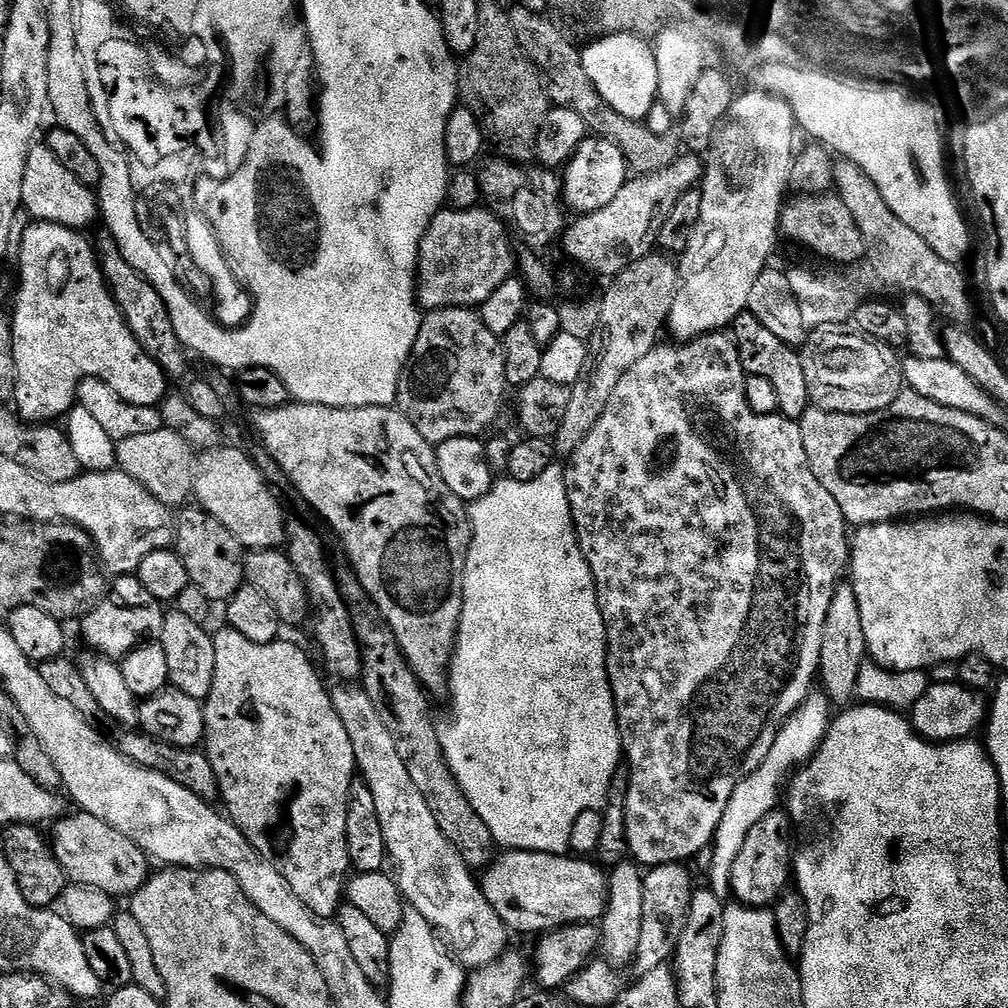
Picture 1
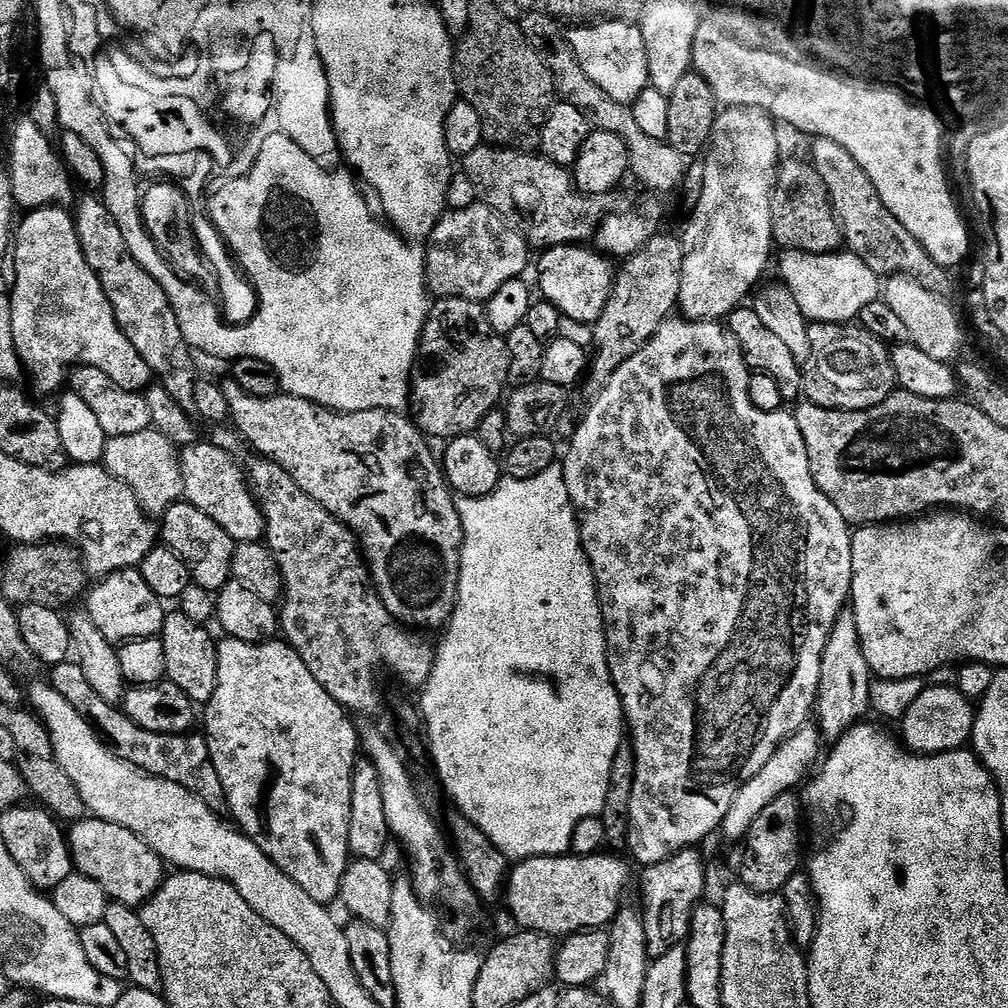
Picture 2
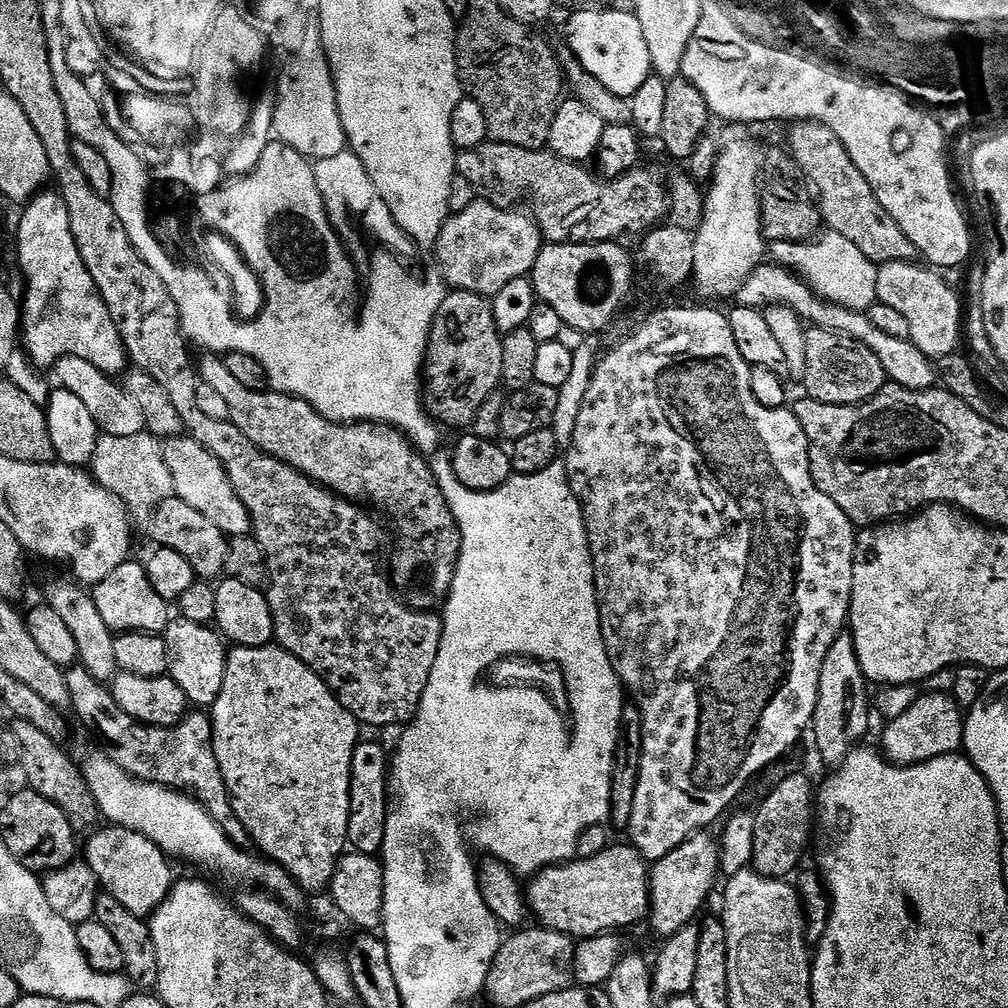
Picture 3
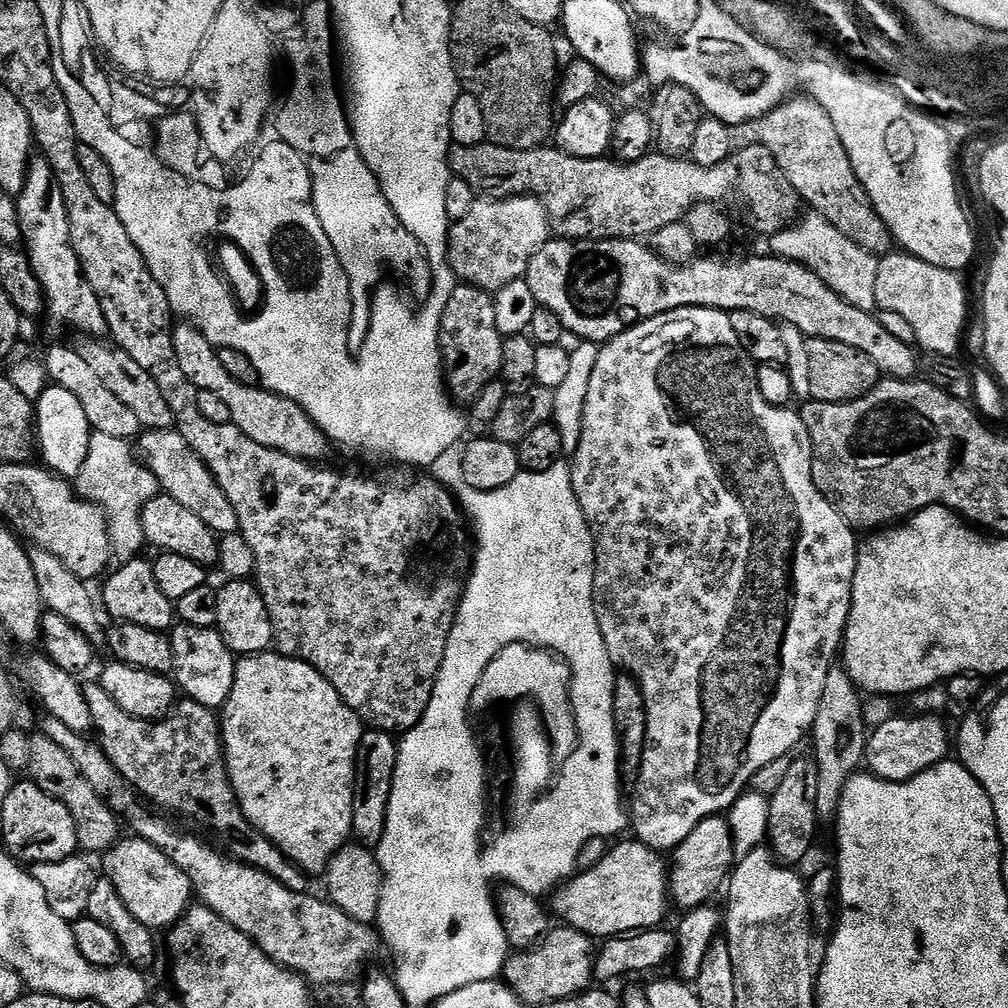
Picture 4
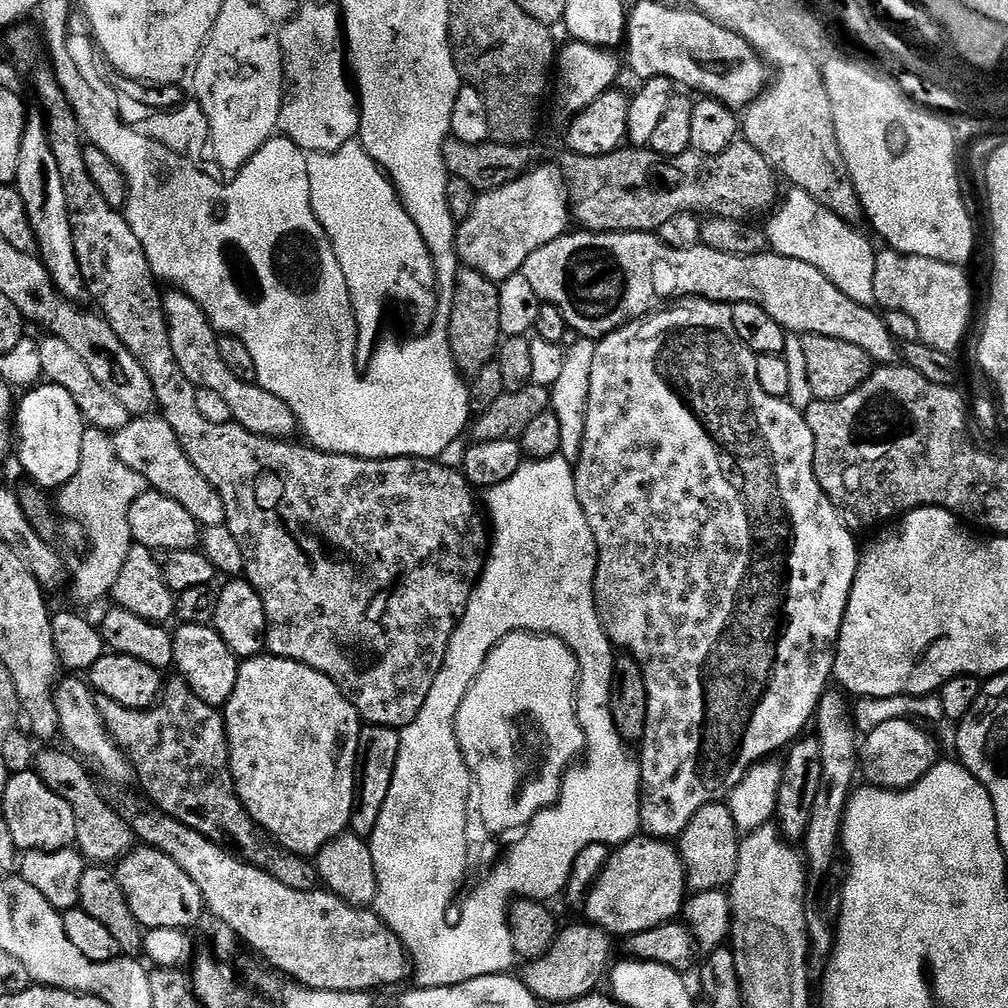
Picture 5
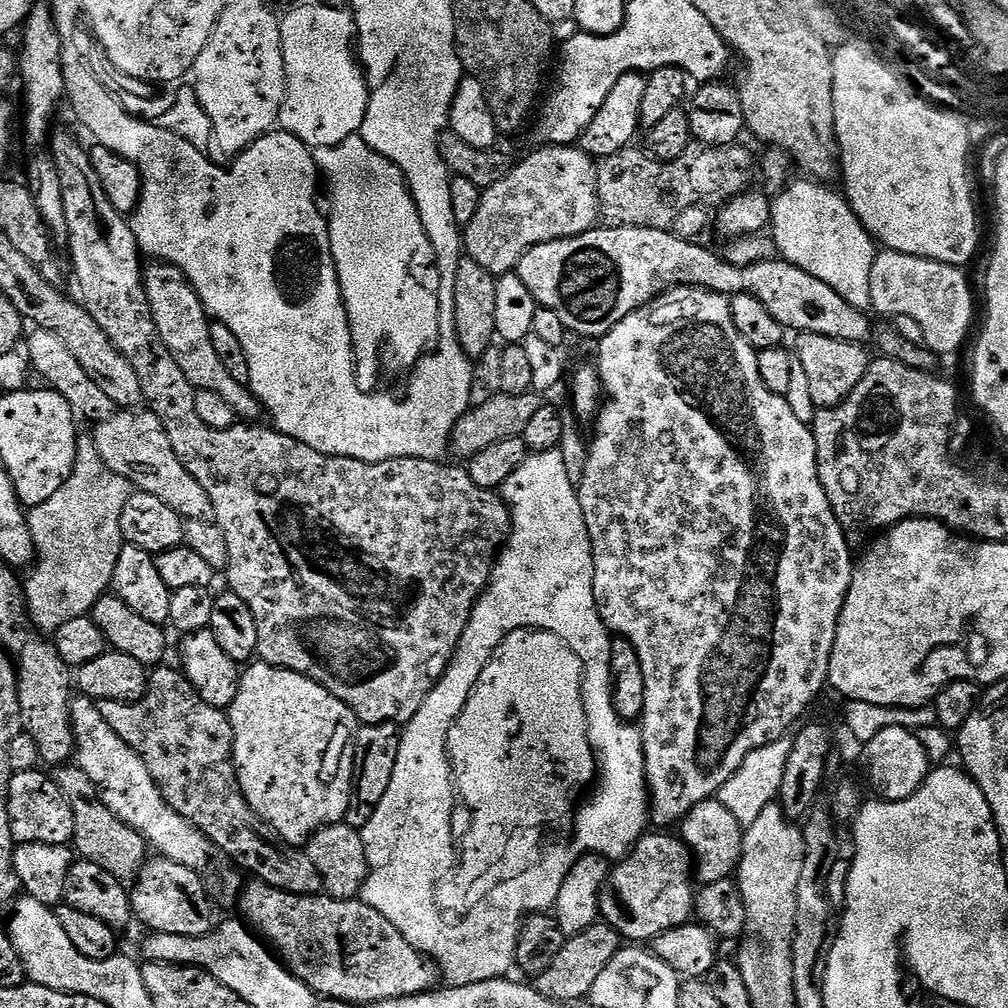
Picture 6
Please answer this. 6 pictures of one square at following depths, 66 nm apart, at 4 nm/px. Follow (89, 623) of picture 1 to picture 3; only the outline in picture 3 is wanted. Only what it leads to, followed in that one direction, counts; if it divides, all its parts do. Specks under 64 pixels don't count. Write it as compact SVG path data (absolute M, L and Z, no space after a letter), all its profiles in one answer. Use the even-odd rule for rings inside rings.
M130 558L118 570L112 571L108 577L102 578L91 589L94 606L98 606L98 614L102 614L106 626L110 626L113 634L122 632L154 632L163 634L168 629L170 619L169 601L162 599L154 591L154 586L146 574L144 564Z

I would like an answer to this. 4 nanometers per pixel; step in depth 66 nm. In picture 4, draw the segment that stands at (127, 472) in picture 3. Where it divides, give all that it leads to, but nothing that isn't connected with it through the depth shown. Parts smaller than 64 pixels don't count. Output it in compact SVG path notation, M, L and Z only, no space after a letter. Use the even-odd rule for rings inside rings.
M93 432L90 450L86 450L86 462L74 477L74 487L81 500L97 504L108 519L108 537L112 543L112 560L117 565L137 559L146 548L142 530L142 510L150 498L161 495L158 478L140 459L133 445L122 438L110 438L110 434Z

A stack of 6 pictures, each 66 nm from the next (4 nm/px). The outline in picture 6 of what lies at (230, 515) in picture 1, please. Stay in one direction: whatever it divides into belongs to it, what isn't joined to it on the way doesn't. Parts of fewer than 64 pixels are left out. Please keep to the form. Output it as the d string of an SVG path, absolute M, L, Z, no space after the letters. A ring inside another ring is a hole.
M117 411L115 416L95 425L94 439L102 462L106 462L114 474L122 474L122 478L131 482L133 489L162 498L166 506L173 508L185 520L213 519L212 503L206 490L202 490L190 470L178 462L178 454L174 454L174 446L170 446L170 438L153 412Z

